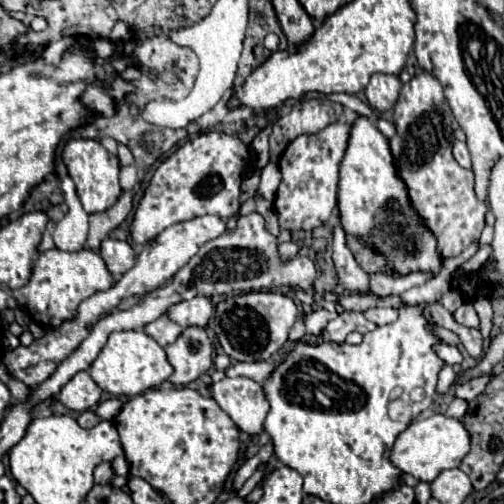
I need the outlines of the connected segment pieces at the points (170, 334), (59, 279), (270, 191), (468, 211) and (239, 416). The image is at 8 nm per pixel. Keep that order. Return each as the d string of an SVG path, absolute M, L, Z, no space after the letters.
M159 317L159 319L155 319L155 321L151 321L151 323L147 323L145 327L143 327L143 331L149 335L149 337L153 337L161 347L165 347L165 345L169 345L171 341L175 341L175 337L179 337L179 333L183 331L179 325L175 325L173 321L167 321L167 317Z
M51 249L41 253L35 261L29 283L19 289L13 289L11 295L21 307L27 309L27 313L37 323L41 323L43 327L59 327L63 321L75 315L75 309L83 299L91 297L97 291L109 289L113 283L115 279L111 277L111 273L107 273L107 265L103 265L99 253L91 249L81 249L77 253Z
M269 163L267 167L261 169L261 183L259 183L259 187L257 187L257 195L263 197L263 199L273 201L279 183L281 183L279 167L277 167L277 163Z
M431 73L415 75L403 85L393 109L393 125L395 135L389 139L389 149L399 179L407 187L409 203L423 219L423 225L435 235L441 259L455 257L479 239L485 227L487 203L475 197L471 171L463 169L455 157L451 157L455 117L451 117L443 87Z
M225 377L217 383L211 383L209 389L217 405L233 419L241 431L257 435L263 429L263 417L267 415L269 405L259 383L245 377Z

